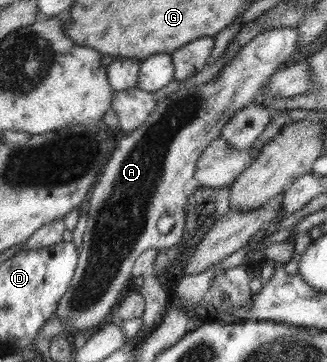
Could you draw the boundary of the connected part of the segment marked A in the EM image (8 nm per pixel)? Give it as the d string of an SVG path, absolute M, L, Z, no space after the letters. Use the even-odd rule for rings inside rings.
M290 28L268 29L254 36L225 64L219 74L206 84L198 86L186 86L174 90L171 95L159 100L155 110L150 116L128 136L118 140L116 148L111 150L108 162L98 175L98 182L92 190L89 190L88 224L83 235L82 245L78 247L77 267L70 283L69 290L60 299L56 312L49 318L52 322L55 318L70 320L65 333L72 335L96 326L103 320L113 317L116 306L126 293L128 278L132 276L135 260L148 249L170 248L178 244L184 234L186 221L186 208L189 192L187 185L193 181L195 165L201 152L216 138L222 136L224 125L241 108L253 103L263 93L269 79L278 69L285 66L296 57L298 33ZM160 218L172 218L172 228L162 234L158 228Z

